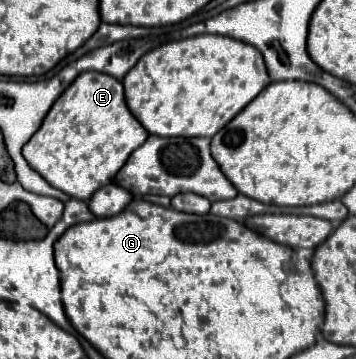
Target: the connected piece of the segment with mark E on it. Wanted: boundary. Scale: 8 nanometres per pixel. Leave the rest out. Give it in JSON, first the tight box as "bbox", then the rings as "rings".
{"bbox":[23,71,147,201],"rings":[[[85,71],[53,103],[43,125],[25,143],[23,157],[55,189],[89,201],[99,187],[113,181],[127,157],[143,145],[147,135],[125,105],[121,81],[105,73]]]}

